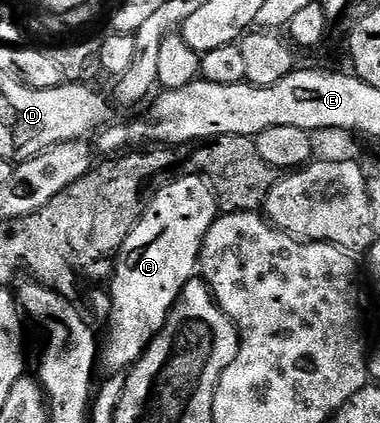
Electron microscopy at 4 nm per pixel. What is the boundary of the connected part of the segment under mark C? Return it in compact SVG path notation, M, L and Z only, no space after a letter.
M200 174L176 177L160 185L149 197L145 212L133 225L127 242L123 242L123 246L116 254L115 263L112 265L113 281L107 285L109 333L103 336L103 343L99 348L99 364L102 369L106 368L106 373L121 374L131 368L161 331L183 286L188 280L194 279L198 271L205 235L217 221L218 215L216 195L209 181Z

